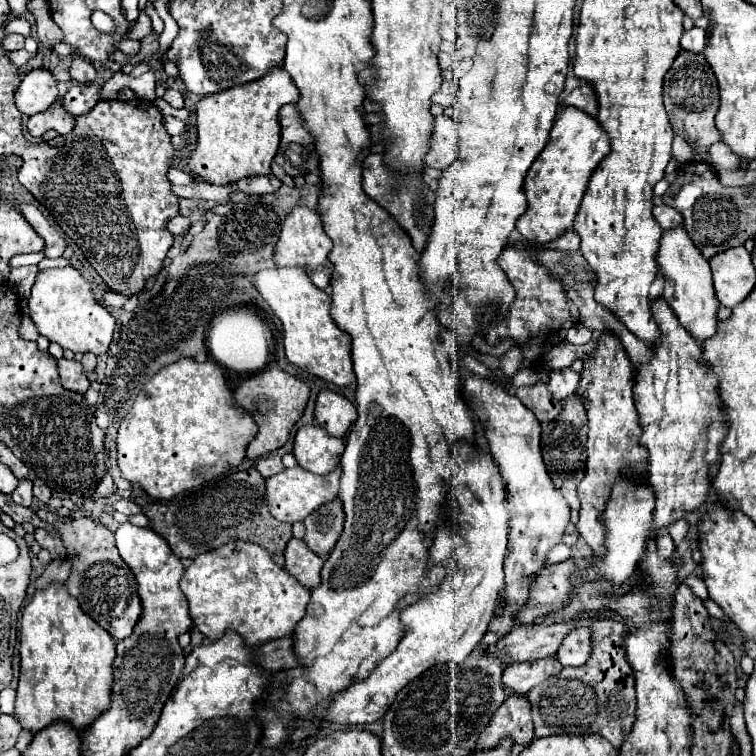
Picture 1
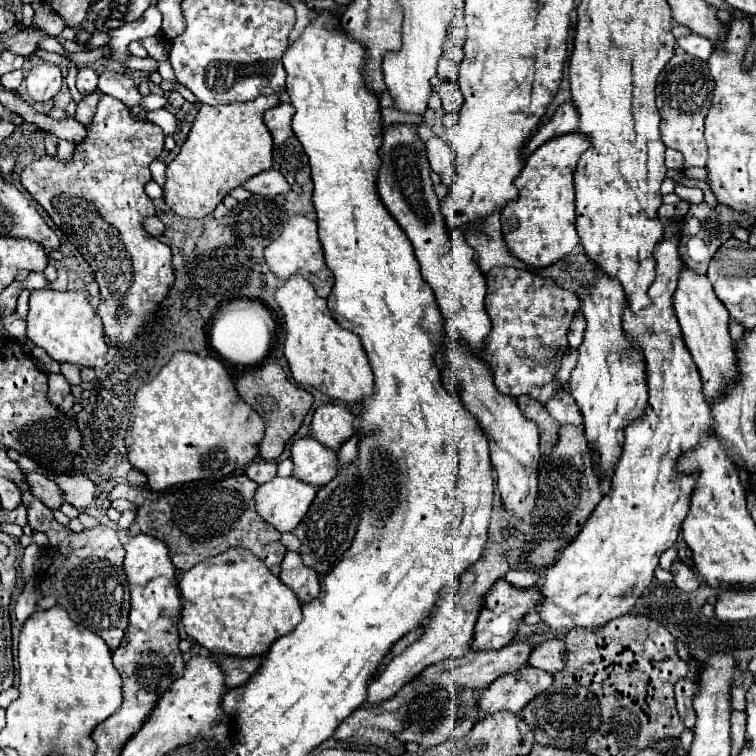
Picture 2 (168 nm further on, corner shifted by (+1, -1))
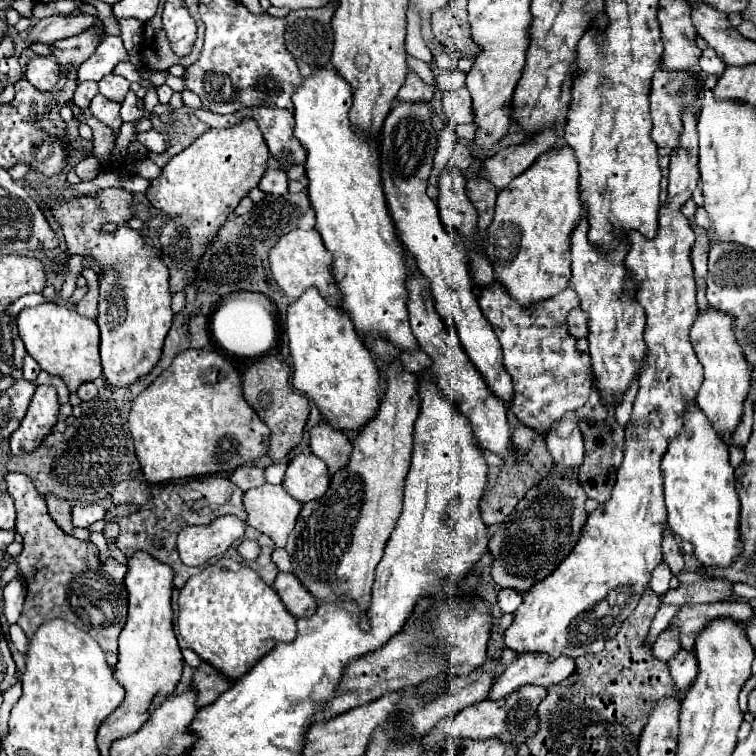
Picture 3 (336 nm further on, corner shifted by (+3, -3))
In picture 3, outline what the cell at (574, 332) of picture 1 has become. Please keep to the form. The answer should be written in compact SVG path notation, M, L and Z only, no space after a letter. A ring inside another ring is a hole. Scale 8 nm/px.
M574 308L568 314L568 328L576 340L586 338L588 336L588 314L582 308Z

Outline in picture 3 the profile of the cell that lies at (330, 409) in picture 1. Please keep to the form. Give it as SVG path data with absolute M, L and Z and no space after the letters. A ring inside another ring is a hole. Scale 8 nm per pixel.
M320 422L310 430L310 450L314 456L326 462L332 476L336 470L342 470L348 464L352 444L344 432L332 430L330 424Z

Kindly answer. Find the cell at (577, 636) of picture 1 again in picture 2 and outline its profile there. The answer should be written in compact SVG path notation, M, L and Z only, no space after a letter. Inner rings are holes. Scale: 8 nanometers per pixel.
M552 638L542 644L538 644L528 660L530 666L536 666L540 670L546 670L550 674L562 670L566 666L566 646L562 638Z

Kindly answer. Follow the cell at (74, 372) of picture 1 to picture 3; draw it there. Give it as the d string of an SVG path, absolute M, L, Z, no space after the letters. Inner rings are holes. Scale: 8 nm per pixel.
M38 386L32 404L20 422L20 428L10 436L12 454L32 452L54 428L58 416L58 398L52 386Z

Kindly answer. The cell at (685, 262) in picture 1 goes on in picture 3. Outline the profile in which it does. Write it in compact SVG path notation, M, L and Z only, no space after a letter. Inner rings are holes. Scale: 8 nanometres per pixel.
M710 310L698 314L690 332L690 342L700 364L704 366L704 380L696 394L696 404L704 410L718 434L732 434L742 420L744 402L748 398L752 380L752 372L744 360L744 354L732 336L732 320L728 320L728 316L720 316L720 312Z

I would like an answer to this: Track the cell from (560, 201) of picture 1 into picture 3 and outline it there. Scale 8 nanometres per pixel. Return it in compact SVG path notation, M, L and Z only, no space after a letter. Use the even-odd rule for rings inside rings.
M570 146L560 152L548 152L540 156L524 174L514 178L504 190L498 192L496 212L492 224L486 230L486 256L494 268L494 276L506 292L522 306L532 306L540 300L548 300L568 288L570 280L570 256L568 256L568 234L580 220L580 184L578 184L578 162Z

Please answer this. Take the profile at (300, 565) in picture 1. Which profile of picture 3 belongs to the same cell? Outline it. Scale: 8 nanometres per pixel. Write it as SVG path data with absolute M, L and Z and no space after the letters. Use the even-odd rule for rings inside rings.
M280 572L274 582L274 590L294 618L310 618L316 612L316 600L308 590L302 588L294 574Z

